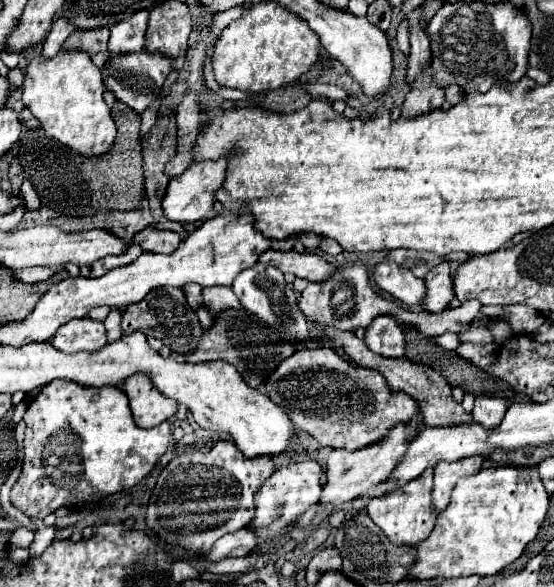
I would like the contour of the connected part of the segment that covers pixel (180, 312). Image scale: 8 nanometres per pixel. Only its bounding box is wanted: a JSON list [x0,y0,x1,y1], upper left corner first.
[122,288,202,356]

